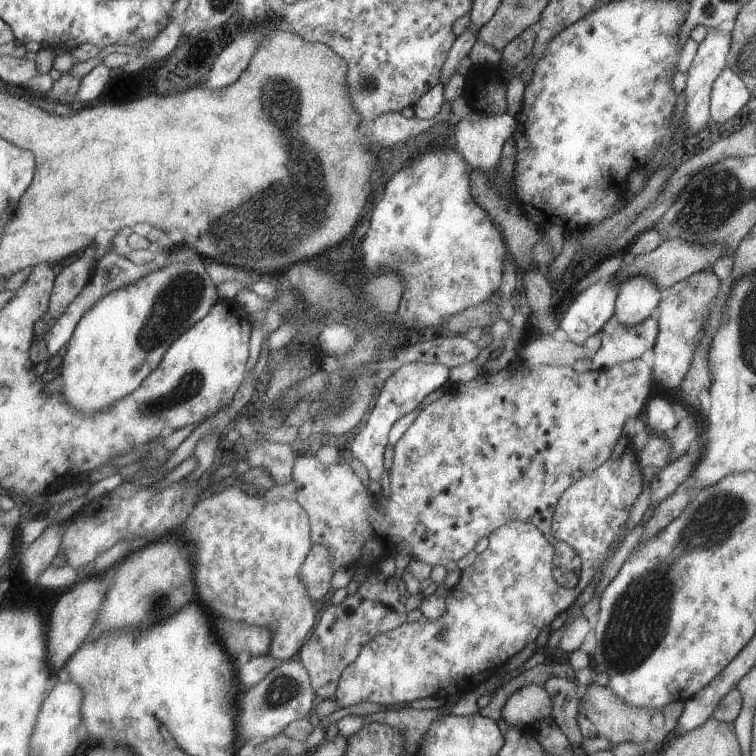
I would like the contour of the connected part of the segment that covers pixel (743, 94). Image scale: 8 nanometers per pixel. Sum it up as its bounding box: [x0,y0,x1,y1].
[711,68,751,125]

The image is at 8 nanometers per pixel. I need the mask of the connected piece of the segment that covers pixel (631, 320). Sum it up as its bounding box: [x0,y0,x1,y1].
[615,276,660,326]

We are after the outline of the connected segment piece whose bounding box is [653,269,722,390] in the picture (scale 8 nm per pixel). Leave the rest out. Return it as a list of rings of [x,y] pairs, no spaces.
[[[704,269],[666,290],[664,300],[660,302],[659,331],[653,346],[656,380],[664,388],[678,389],[687,376],[696,348],[704,340],[704,326],[708,326],[708,316],[712,314],[712,304],[716,302],[721,283],[712,269]]]

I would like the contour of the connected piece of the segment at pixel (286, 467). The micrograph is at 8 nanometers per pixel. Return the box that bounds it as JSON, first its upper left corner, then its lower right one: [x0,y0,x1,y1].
[245,439,296,485]

